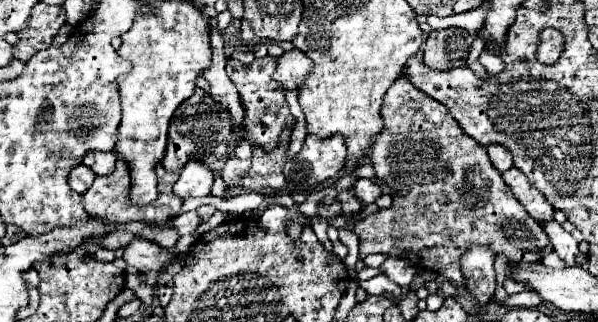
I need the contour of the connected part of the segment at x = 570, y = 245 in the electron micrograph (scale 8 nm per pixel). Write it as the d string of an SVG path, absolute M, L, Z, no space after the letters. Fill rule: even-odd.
M549 221L545 225L545 233L549 235L553 249L557 251L557 255L565 261L567 267L577 267L577 257L579 257L579 243L557 223L557 221Z

